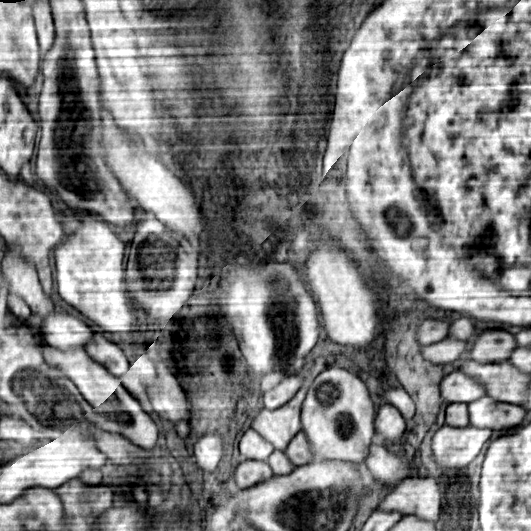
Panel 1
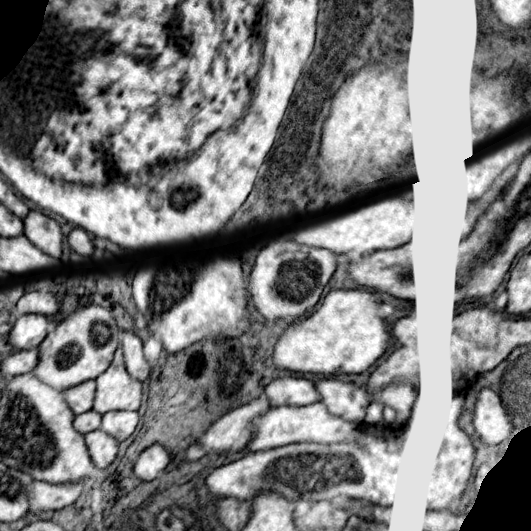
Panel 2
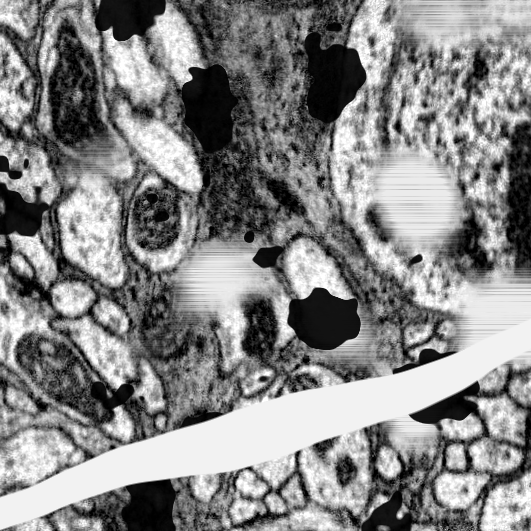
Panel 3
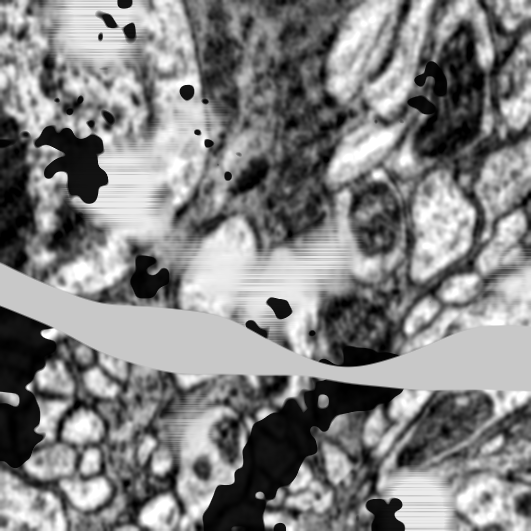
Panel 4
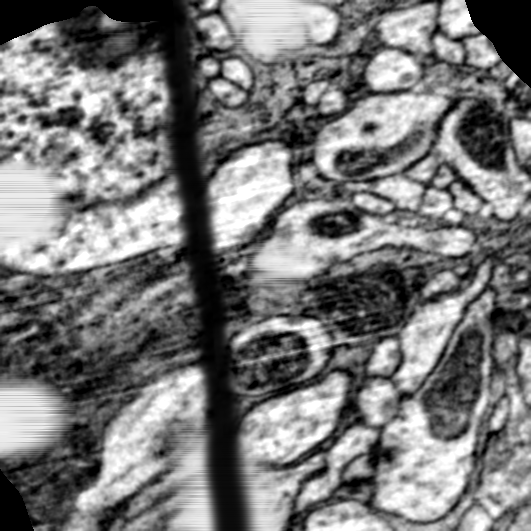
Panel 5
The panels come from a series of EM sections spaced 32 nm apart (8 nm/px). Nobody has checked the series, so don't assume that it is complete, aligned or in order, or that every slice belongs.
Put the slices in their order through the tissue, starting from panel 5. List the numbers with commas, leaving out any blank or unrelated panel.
5, 4, 3, 1, 2

